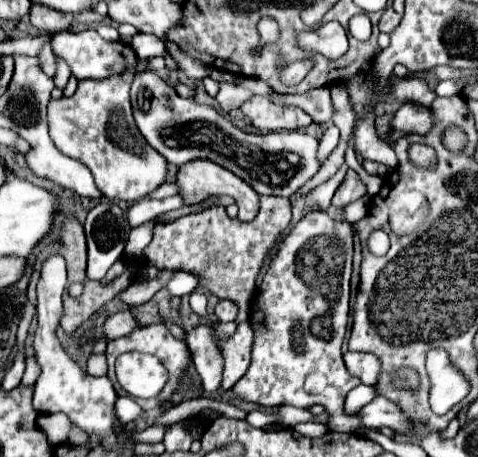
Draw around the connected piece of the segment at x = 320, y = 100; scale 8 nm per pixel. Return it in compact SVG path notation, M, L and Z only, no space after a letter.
M317 87L317 89L311 89L301 95L271 93L269 99L271 99L271 103L281 105L281 107L289 107L289 105L301 107L305 113L309 113L313 117L315 123L327 123L331 119L333 109L331 109L331 97L329 97L327 87Z

